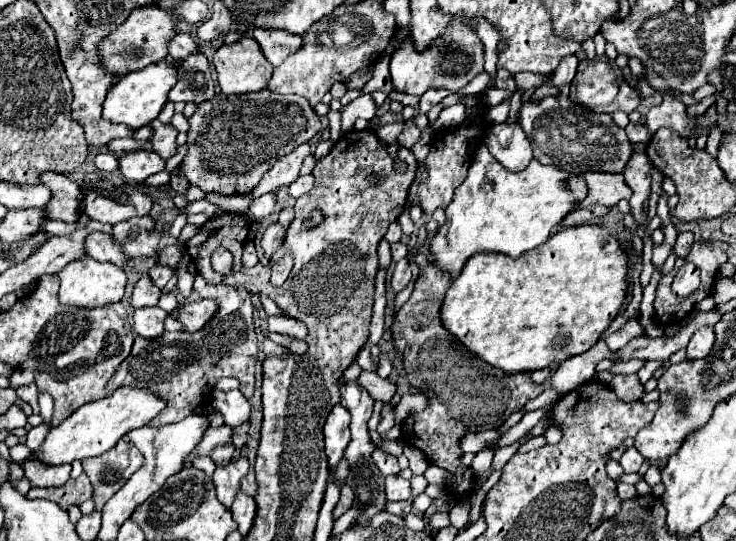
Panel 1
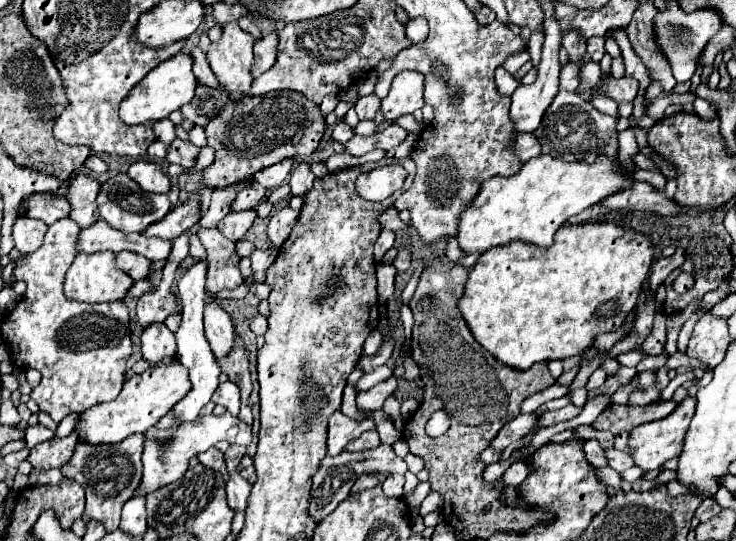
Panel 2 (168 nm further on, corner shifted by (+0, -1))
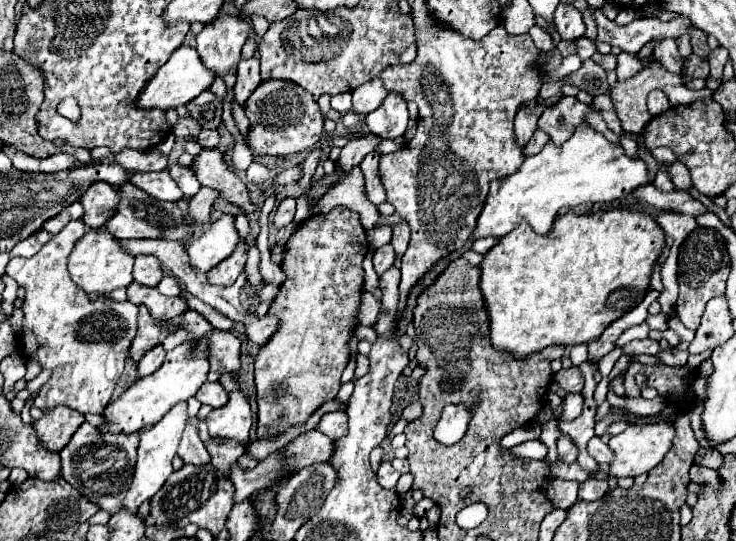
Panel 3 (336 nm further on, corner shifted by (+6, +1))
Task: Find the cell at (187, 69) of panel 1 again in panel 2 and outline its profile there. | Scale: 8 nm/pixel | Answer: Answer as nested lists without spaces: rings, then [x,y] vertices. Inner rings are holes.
[[[199,84],[193,100],[187,106],[183,106],[181,114],[187,120],[191,120],[195,126],[205,126],[211,118],[219,116],[219,110],[223,110],[223,106],[225,106],[225,98],[221,90],[213,90]]]

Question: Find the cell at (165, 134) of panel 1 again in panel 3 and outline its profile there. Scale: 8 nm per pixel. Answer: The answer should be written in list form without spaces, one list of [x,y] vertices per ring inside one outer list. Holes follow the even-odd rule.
[[[217,148],[201,150],[193,158],[193,162],[191,162],[189,168],[199,178],[201,184],[219,190],[225,196],[227,202],[243,208],[245,212],[253,212],[255,210],[255,206],[249,200],[249,194],[245,190],[245,184],[241,182],[241,178],[237,174],[233,174],[225,166],[223,154]]]

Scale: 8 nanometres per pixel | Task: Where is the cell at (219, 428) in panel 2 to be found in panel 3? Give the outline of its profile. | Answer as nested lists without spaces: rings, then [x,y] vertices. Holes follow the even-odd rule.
[[[241,390],[231,392],[229,402],[207,416],[207,426],[211,438],[231,438],[245,442],[251,430],[251,406],[245,394]]]

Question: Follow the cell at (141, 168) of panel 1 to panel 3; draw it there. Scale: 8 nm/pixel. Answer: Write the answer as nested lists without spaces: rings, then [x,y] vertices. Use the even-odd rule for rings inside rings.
[[[167,170],[135,172],[135,174],[131,174],[131,184],[135,184],[137,188],[141,188],[143,192],[147,192],[149,196],[153,196],[157,200],[177,202],[179,198],[183,198],[179,186],[175,184],[175,180],[169,176]]]

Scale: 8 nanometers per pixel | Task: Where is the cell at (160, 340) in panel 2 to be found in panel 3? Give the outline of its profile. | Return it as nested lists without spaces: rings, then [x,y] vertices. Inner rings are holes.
[[[157,344],[141,356],[141,360],[137,364],[137,374],[147,376],[147,374],[155,372],[163,364],[163,360],[165,360],[165,348],[161,344]]]

